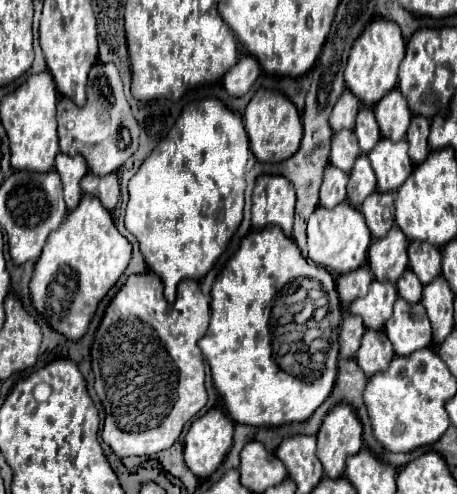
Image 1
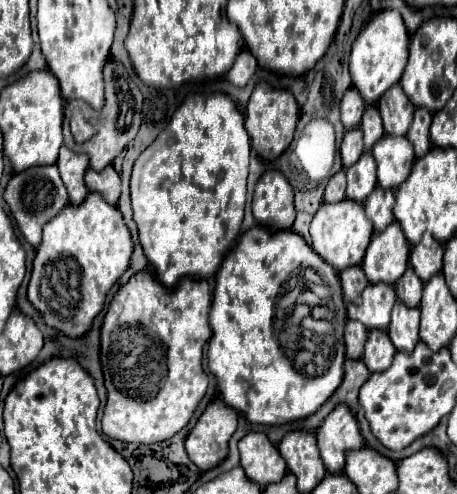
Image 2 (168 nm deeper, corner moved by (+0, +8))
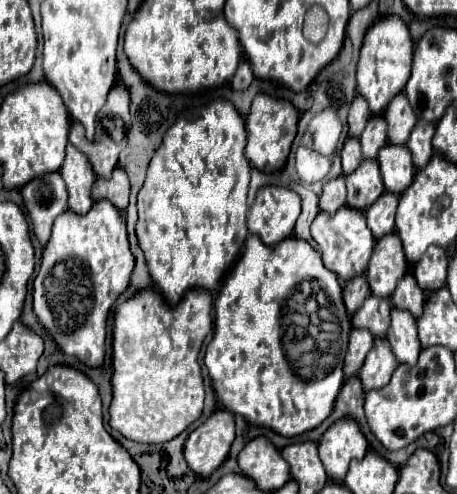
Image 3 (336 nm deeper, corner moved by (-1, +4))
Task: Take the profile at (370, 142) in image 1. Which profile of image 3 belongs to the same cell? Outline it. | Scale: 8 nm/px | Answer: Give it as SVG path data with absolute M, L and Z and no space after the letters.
M371 116L365 132L359 138L363 156L365 158L377 158L377 152L387 144L387 124L383 116Z

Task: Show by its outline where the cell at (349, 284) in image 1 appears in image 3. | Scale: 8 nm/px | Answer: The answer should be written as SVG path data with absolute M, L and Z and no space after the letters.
M355 276L353 280L347 282L347 286L343 288L343 300L345 300L345 308L349 314L353 314L369 296L369 284L365 276Z

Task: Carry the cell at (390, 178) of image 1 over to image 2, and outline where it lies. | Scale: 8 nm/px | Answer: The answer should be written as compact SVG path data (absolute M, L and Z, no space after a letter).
M384 134L372 148L372 154L378 164L378 184L382 188L396 190L406 178L416 160L412 144L406 136L388 136Z

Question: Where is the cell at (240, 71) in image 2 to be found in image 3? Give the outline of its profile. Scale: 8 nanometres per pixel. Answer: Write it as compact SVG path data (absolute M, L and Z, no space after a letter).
M243 60L243 62L239 64L233 80L231 80L231 86L233 86L235 90L247 90L251 82L253 82L253 72L251 72L251 68L249 68L249 62Z

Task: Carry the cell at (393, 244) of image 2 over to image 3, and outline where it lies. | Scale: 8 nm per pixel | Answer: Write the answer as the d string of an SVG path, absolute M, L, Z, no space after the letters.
M397 234L383 236L373 250L367 268L367 280L371 294L379 298L391 298L399 280L407 274L407 260Z

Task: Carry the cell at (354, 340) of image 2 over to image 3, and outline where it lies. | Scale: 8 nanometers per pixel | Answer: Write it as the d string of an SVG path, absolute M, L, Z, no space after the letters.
M355 328L351 330L351 336L349 336L349 350L345 354L345 362L343 362L343 368L345 368L345 376L353 376L359 372L359 368L363 366L363 360L367 356L367 352L373 348L373 336L369 330L363 330L363 328Z

